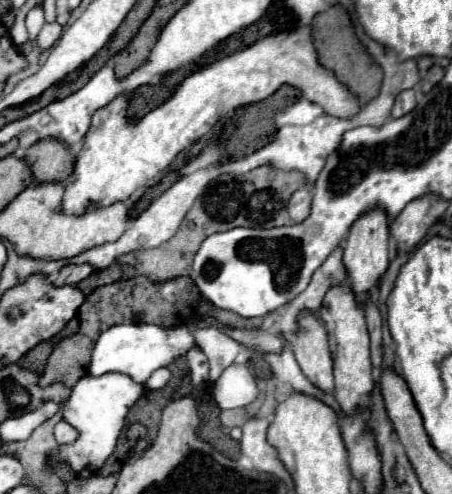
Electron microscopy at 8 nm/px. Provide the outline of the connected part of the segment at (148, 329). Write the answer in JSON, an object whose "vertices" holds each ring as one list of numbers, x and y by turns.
{"vertices":[[146,323,114,325,108,331,104,331,100,335,100,339,96,341,96,347,94,347,94,353,90,359,90,367,88,367,88,375,98,377,104,373,124,373,130,379,134,379,136,383,144,385,156,369,166,367,178,355,184,355,194,345,196,345,194,337,190,335,190,331,186,327,160,329,158,325,146,325]]}

